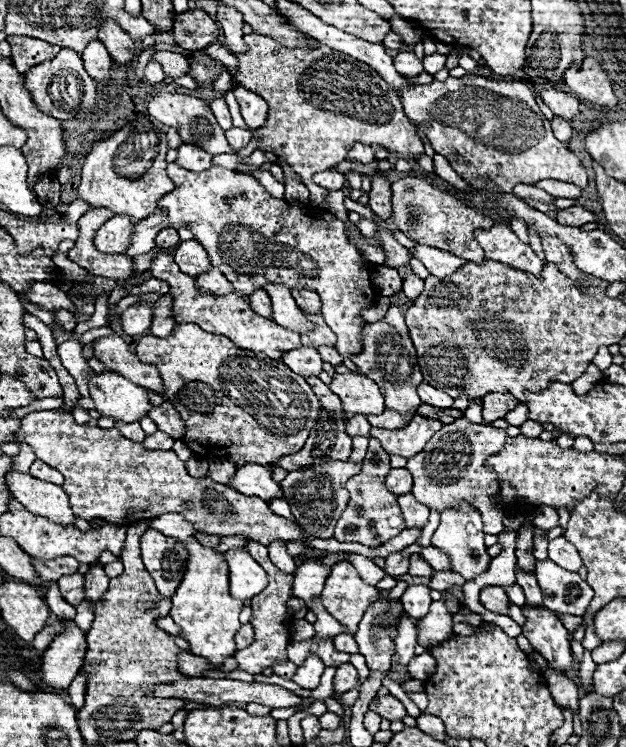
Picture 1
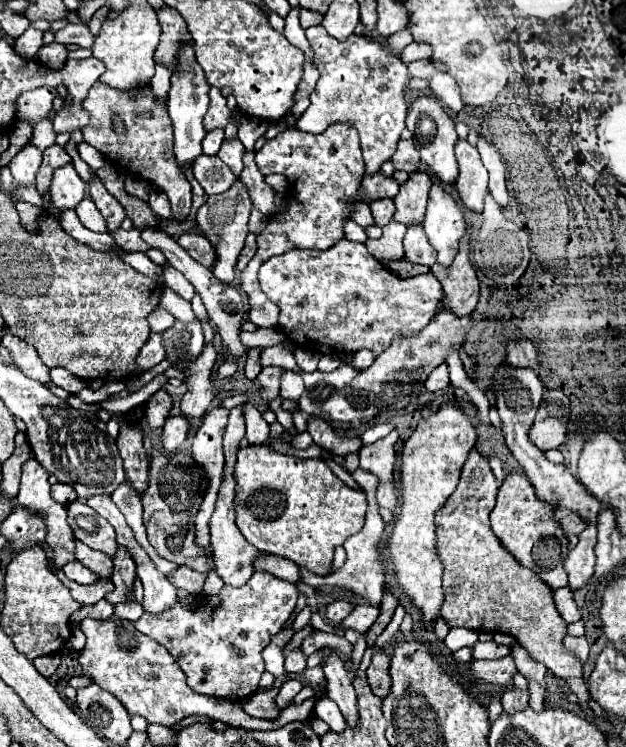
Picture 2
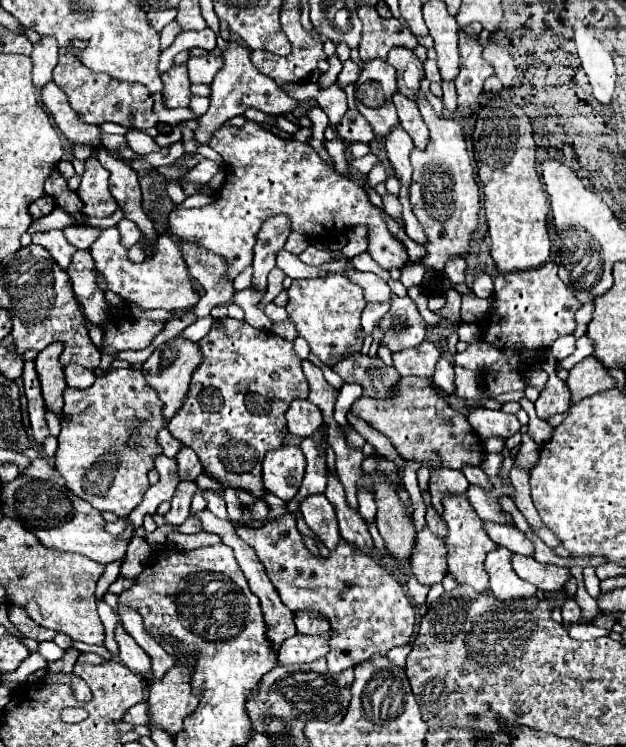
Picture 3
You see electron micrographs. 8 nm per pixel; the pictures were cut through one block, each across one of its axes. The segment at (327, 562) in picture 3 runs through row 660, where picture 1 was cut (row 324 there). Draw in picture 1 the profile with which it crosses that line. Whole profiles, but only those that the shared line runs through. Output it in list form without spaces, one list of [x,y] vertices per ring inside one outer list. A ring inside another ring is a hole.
[[[168,164],[168,176],[176,184],[172,192],[168,192],[160,202],[152,216],[140,220],[134,228],[134,240],[128,248],[126,256],[138,256],[146,254],[154,248],[154,236],[164,228],[180,228],[186,226],[192,230],[194,238],[204,246],[208,252],[210,264],[220,268],[224,276],[234,284],[238,292],[244,296],[250,296],[256,288],[264,288],[268,282],[284,284],[288,288],[310,288],[320,294],[322,300],[322,316],[326,324],[332,328],[332,332],[338,336],[338,352],[342,356],[350,356],[352,352],[360,352],[360,332],[364,328],[364,320],[360,318],[360,312],[366,308],[372,308],[376,304],[376,290],[370,282],[370,270],[372,264],[360,254],[358,244],[350,240],[350,234],[346,232],[346,226],[342,220],[338,220],[328,210],[318,210],[311,205],[301,207],[290,205],[286,200],[272,198],[262,184],[240,172],[232,172],[228,168],[212,166],[204,172],[190,172],[186,168],[180,168],[178,164]]]

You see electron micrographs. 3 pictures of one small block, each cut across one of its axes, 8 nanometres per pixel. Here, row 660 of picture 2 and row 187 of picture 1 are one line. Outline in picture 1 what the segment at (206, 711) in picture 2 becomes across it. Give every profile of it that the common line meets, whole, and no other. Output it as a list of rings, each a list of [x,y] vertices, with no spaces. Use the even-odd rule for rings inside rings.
[[[140,118],[116,130],[112,136],[96,142],[82,166],[78,198],[96,208],[110,208],[116,214],[126,214],[132,218],[132,222],[150,216],[156,210],[158,200],[174,188],[172,180],[168,180],[168,174],[164,172],[168,166],[164,160],[168,152],[166,132],[168,126],[152,124],[148,118]]]

